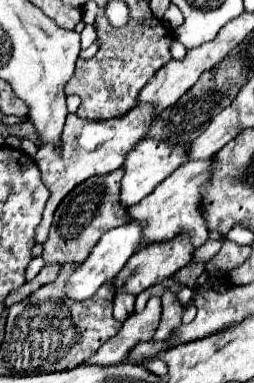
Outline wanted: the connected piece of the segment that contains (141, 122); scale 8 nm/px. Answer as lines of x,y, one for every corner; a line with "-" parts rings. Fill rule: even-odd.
142,103
136,105
132,111
128,111
122,117
114,117
108,121
88,121
88,119
80,119
76,117
76,113
70,113
66,117
64,123
64,133
62,133
62,155
54,155
54,151
50,151
50,147
40,147
36,153
36,165
42,171
42,181
44,185
48,183
50,189
50,199
46,203
42,221
38,225
36,231
36,241
44,243
48,239
48,229
52,225
52,215
58,207
58,203
84,179
92,177
92,175
104,175
110,171
116,171
118,167
122,167
126,155
148,135
148,129
154,125
154,121
158,119
158,115
154,115
156,109
150,103
-
78,123
82,123
80,127
80,137
78,137

